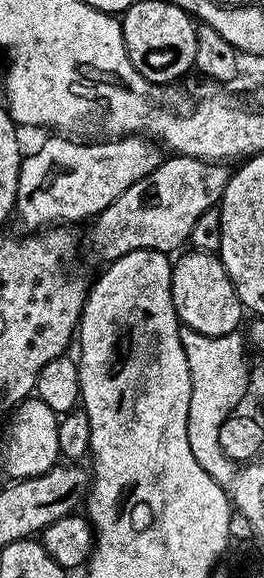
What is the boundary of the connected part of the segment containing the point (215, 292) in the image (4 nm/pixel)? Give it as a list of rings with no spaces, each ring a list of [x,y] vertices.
[[[181,252],[172,267],[172,302],[181,326],[215,337],[237,332],[245,320],[246,310],[238,299],[226,267],[215,253],[187,252]]]

